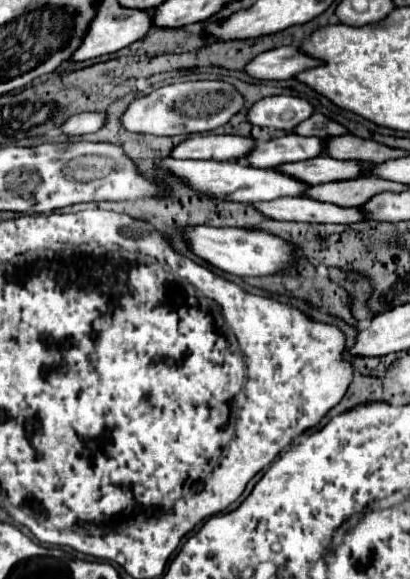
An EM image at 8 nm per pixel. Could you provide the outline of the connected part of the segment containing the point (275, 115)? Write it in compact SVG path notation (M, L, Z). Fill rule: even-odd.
M271 96L259 100L249 110L249 122L257 126L269 126L269 128L281 128L291 132L299 122L313 116L315 106L297 96Z

